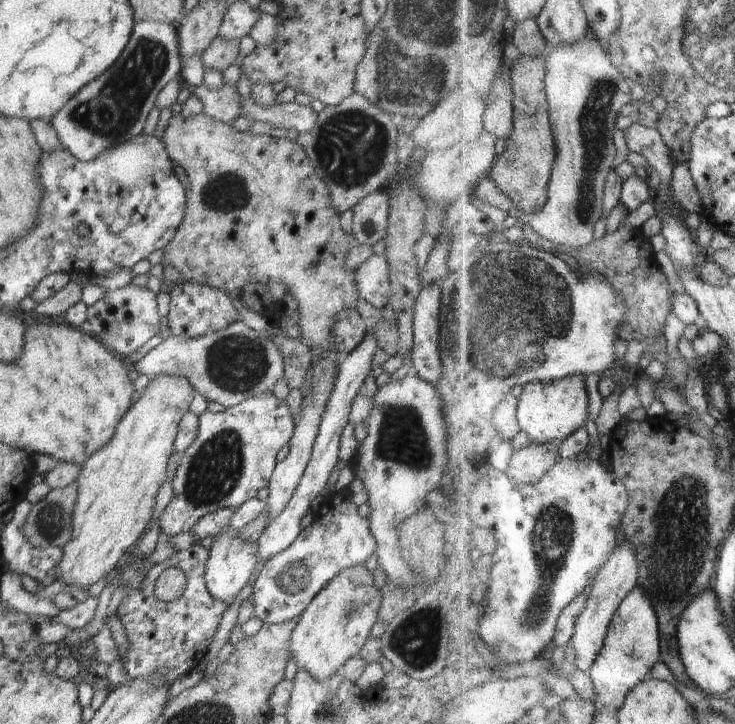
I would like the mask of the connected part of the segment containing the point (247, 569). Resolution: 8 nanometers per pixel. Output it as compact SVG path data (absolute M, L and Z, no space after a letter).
M224 526L216 536L210 546L210 556L206 561L205 584L212 598L232 604L240 590L248 583L252 583L260 563L258 562L258 544L257 542L244 542L240 540L238 531L230 526Z

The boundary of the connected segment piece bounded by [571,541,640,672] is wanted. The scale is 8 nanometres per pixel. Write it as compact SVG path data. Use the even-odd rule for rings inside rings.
M626 541L616 550L608 564L604 566L595 578L588 606L582 616L578 618L576 634L571 640L571 645L577 650L575 668L588 672L594 666L596 658L600 656L606 645L608 633L612 623L615 621L616 614L619 613L620 606L636 589L638 570L640 570L638 550L630 542Z

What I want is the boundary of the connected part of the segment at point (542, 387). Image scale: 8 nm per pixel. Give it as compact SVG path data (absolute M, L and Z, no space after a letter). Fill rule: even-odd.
M572 376L554 382L530 382L523 387L518 418L522 431L533 441L559 444L586 426L591 416L591 398L587 376Z

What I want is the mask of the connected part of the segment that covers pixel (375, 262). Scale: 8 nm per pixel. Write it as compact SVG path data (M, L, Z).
M372 255L354 272L358 294L376 308L390 305L390 274L388 260L384 255Z

